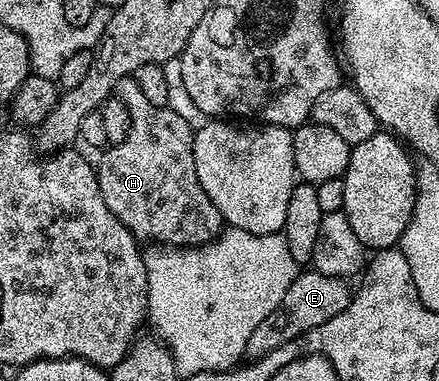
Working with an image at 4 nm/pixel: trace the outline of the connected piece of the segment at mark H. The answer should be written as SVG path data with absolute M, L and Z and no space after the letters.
M132 76L119 80L115 97L119 100L123 100L123 104L127 104L127 112L131 116L131 128L127 132L127 136L123 136L121 142L112 143L112 145L104 151L106 154L103 155L98 162L95 162L97 193L105 202L105 206L111 208L114 219L120 222L122 227L128 230L130 235L138 240L150 238L150 243L175 247L201 246L204 242L214 241L223 229L223 219L221 213L215 208L215 204L211 204L211 196L207 196L207 192L203 192L203 184L199 184L199 176L195 172L195 152L193 151L194 127L189 126L187 120L183 120L183 116L179 116L174 110L170 110L168 106L156 106L155 104L151 104L151 100L147 100L147 96L143 96L143 91L140 90L139 84L135 84L135 80Z

